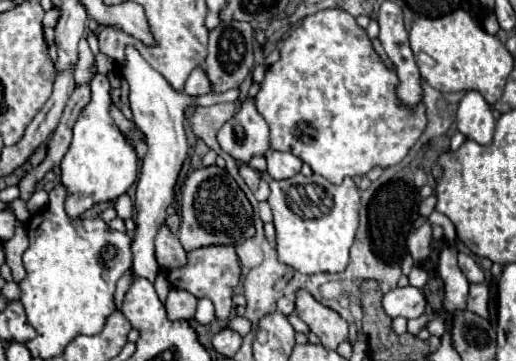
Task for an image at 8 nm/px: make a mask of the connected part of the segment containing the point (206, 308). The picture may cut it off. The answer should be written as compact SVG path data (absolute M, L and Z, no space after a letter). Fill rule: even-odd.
M201 299L201 301L197 303L197 311L195 311L195 315L193 315L191 321L203 325L203 317L205 317L205 315L213 315L213 303L211 303L209 299Z

